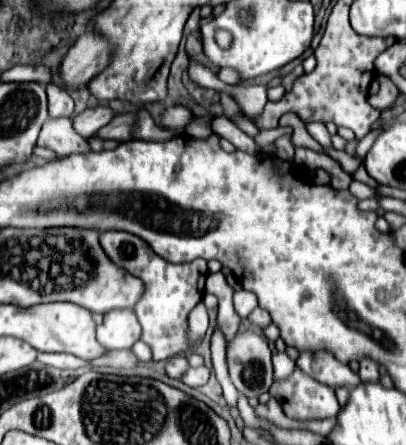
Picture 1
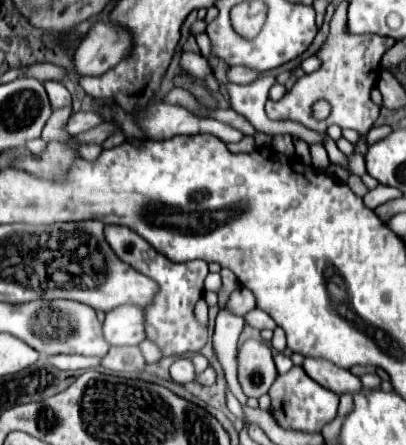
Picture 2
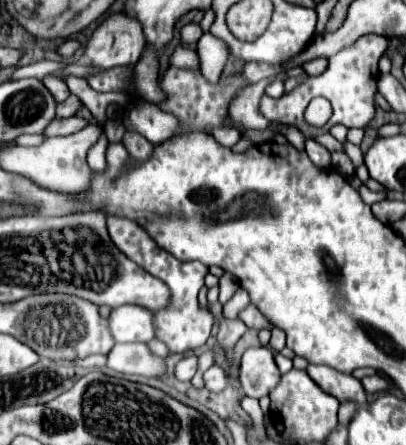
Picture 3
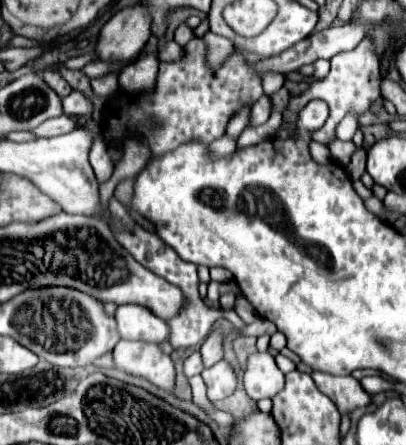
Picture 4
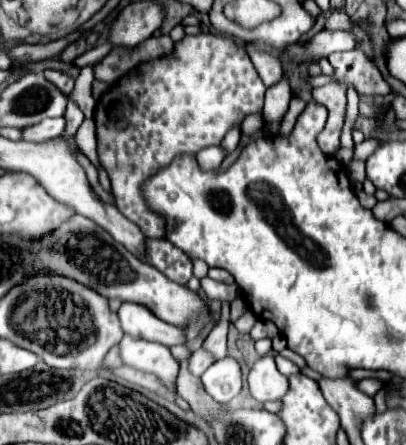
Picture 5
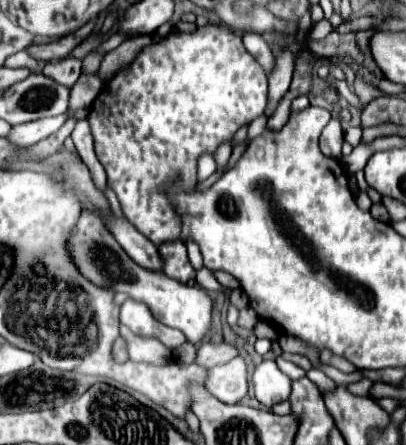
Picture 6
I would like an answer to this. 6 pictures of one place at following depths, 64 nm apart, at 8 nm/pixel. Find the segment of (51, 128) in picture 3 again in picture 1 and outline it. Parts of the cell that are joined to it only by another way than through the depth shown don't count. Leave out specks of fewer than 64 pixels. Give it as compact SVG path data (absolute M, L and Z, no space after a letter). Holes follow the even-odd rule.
M98 106L98 108L90 108L90 110L84 110L80 116L74 118L74 130L88 138L88 136L94 136L102 126L106 126L110 120L114 118L114 110L108 108L108 106Z

